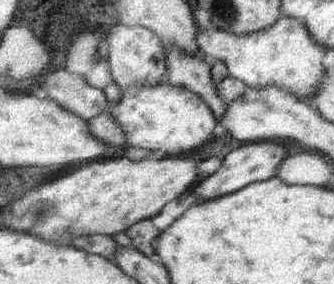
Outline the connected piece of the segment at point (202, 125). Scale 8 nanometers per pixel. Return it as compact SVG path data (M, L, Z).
M165 82L155 87L129 87L123 91L122 101L107 107L105 112L114 116L121 131L125 132L126 147L143 147L159 155L187 155L195 149L201 149L218 123L209 106L197 93Z

